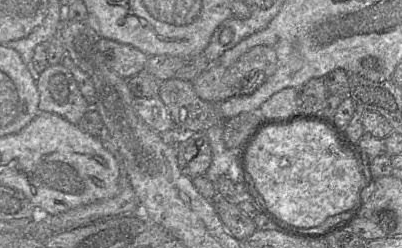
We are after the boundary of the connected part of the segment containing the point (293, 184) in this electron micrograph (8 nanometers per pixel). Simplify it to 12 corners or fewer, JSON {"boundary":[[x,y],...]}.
{"boundary":[[314,121],[263,126],[252,190],[315,228],[356,203],[355,157]]}

